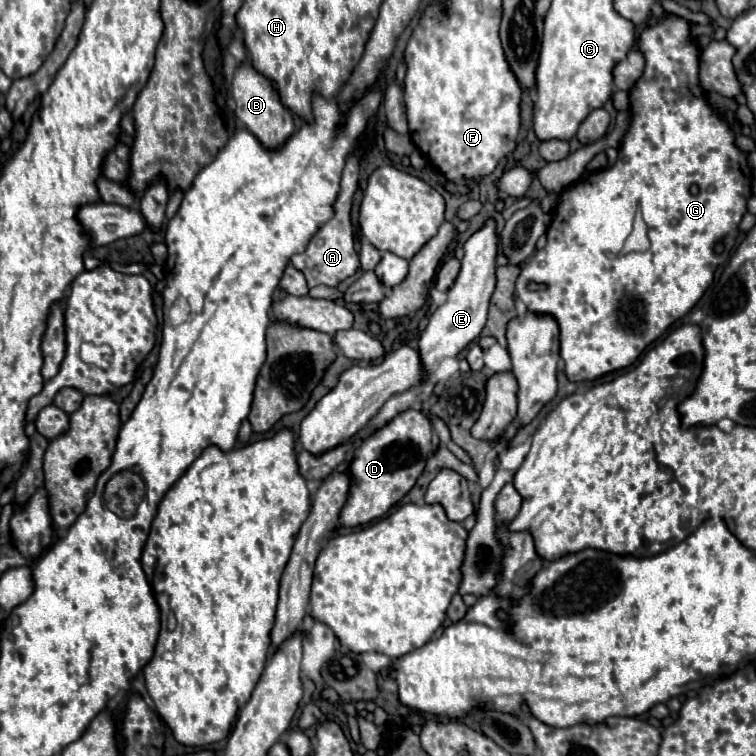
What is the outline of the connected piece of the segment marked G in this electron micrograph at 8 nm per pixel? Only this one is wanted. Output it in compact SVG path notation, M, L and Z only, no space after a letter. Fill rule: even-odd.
M668 17L662 23L654 25L654 27L646 27L640 33L638 39L638 47L646 57L646 69L644 75L638 79L638 83L634 85L634 89L630 91L630 111L632 111L632 123L630 129L622 141L622 147L618 147L618 161L610 167L610 169L602 169L602 171L594 171L590 173L588 179L574 183L572 187L568 187L562 195L560 201L554 209L554 217L548 229L548 243L544 249L536 251L530 259L530 265L522 269L518 281L516 281L516 293L518 299L526 303L528 311L534 313L548 313L554 315L558 325L560 325L560 355L564 359L564 371L568 375L570 381L586 381L586 379L596 379L604 373L610 373L614 369L624 369L628 365L632 365L642 351L654 343L674 321L678 321L680 317L684 317L696 303L698 299L704 295L704 291L710 287L712 279L714 279L714 271L728 261L736 237L738 237L738 223L742 219L742 215L746 213L746 201L752 195L752 169L746 161L746 153L740 151L736 145L732 145L734 141L734 133L730 131L728 123L722 121L716 111L712 111L712 107L706 101L706 93L700 87L698 81L698 55L700 49L696 45L696 41L690 37L690 25L688 21L680 19L680 17ZM636 207L640 207L640 213L648 225L648 239L650 239L650 249L644 253L628 253L620 257L620 249L624 239L630 235L632 231L632 221L634 221L634 213ZM536 283L540 289L530 289L528 285Z

